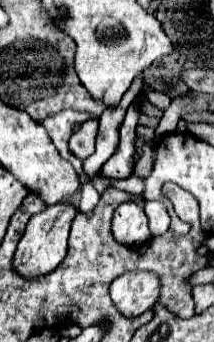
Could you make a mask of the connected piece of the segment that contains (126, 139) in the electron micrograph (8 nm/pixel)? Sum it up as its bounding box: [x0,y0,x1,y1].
[99,99,141,177]

